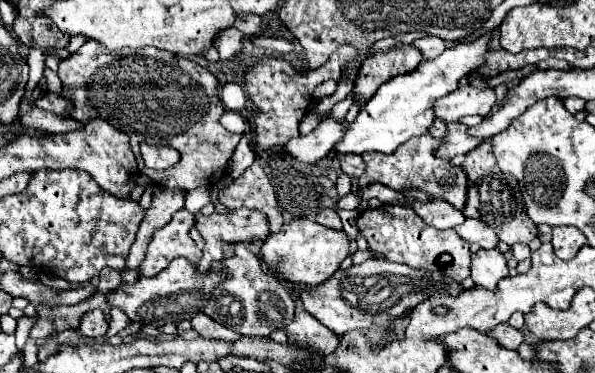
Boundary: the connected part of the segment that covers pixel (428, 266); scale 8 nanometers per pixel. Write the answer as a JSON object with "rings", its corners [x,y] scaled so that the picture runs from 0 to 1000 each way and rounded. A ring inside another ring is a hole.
{"rings":[[[689,512],[682,517],[682,544],[679,550],[642,550],[635,560],[615,560],[602,576],[598,609],[602,625],[618,646],[618,668],[629,678],[625,689],[642,689],[649,700],[662,705],[682,705],[689,716],[709,721],[709,727],[736,727],[750,748],[763,759],[776,759],[790,737],[790,673],[783,662],[783,646],[763,619],[736,619],[723,603],[716,603],[689,555],[696,534],[716,539],[716,517],[709,512]],[[753,678],[760,689],[760,705],[750,716],[736,716],[736,689]]]}

